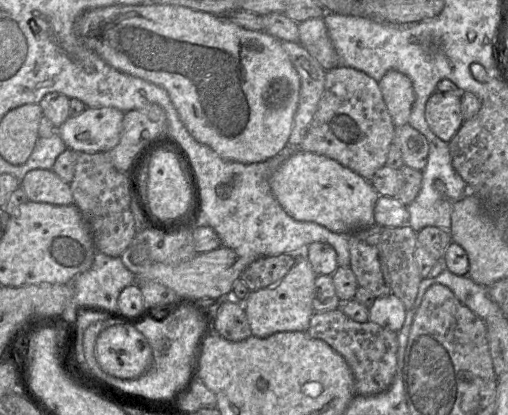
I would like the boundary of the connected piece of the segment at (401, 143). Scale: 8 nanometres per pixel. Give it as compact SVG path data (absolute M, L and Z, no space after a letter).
M409 123L395 127L392 143L400 149L403 165L419 171L425 168L429 153L428 141Z

